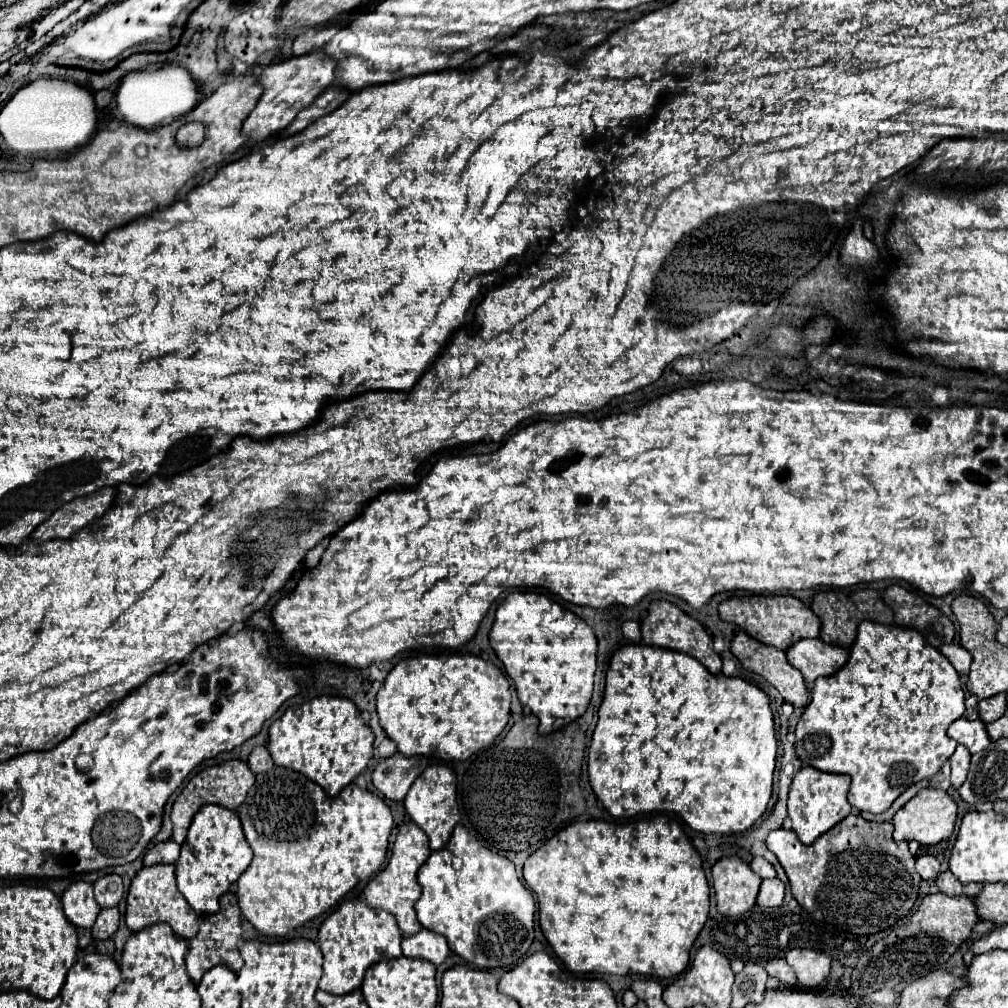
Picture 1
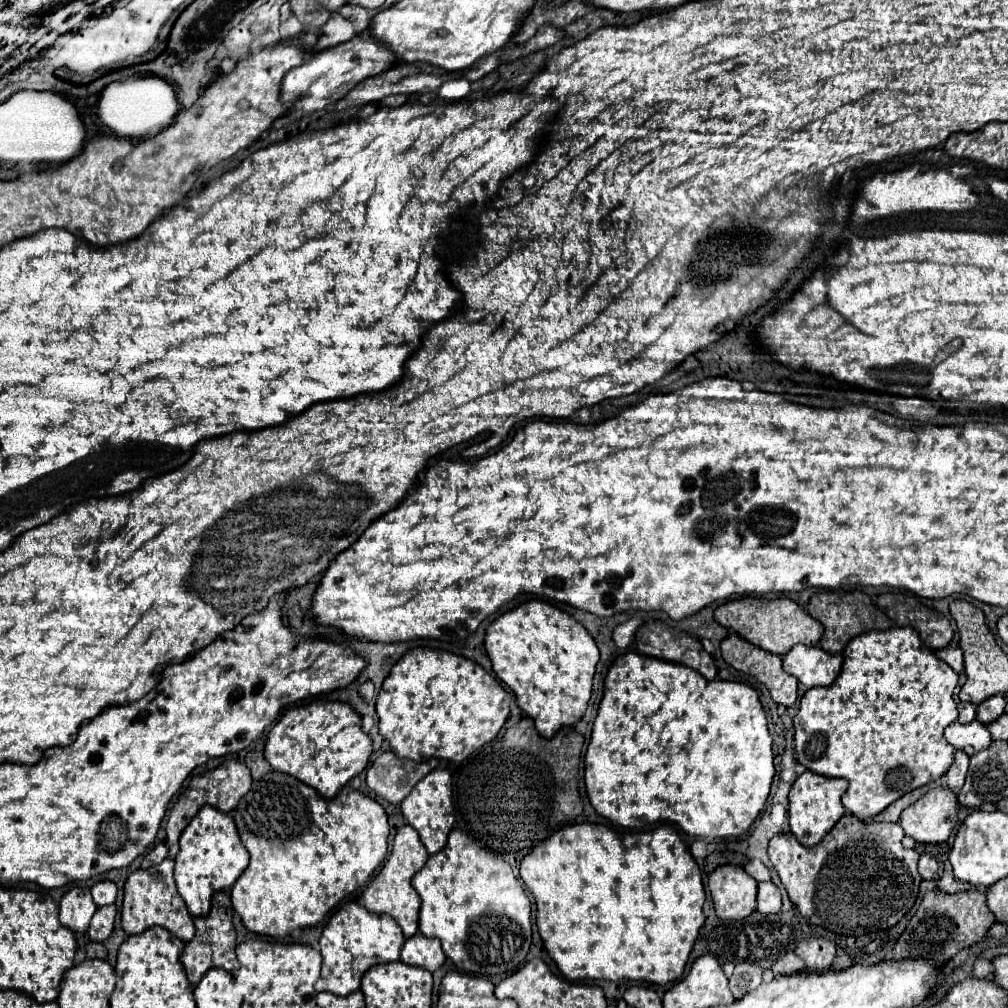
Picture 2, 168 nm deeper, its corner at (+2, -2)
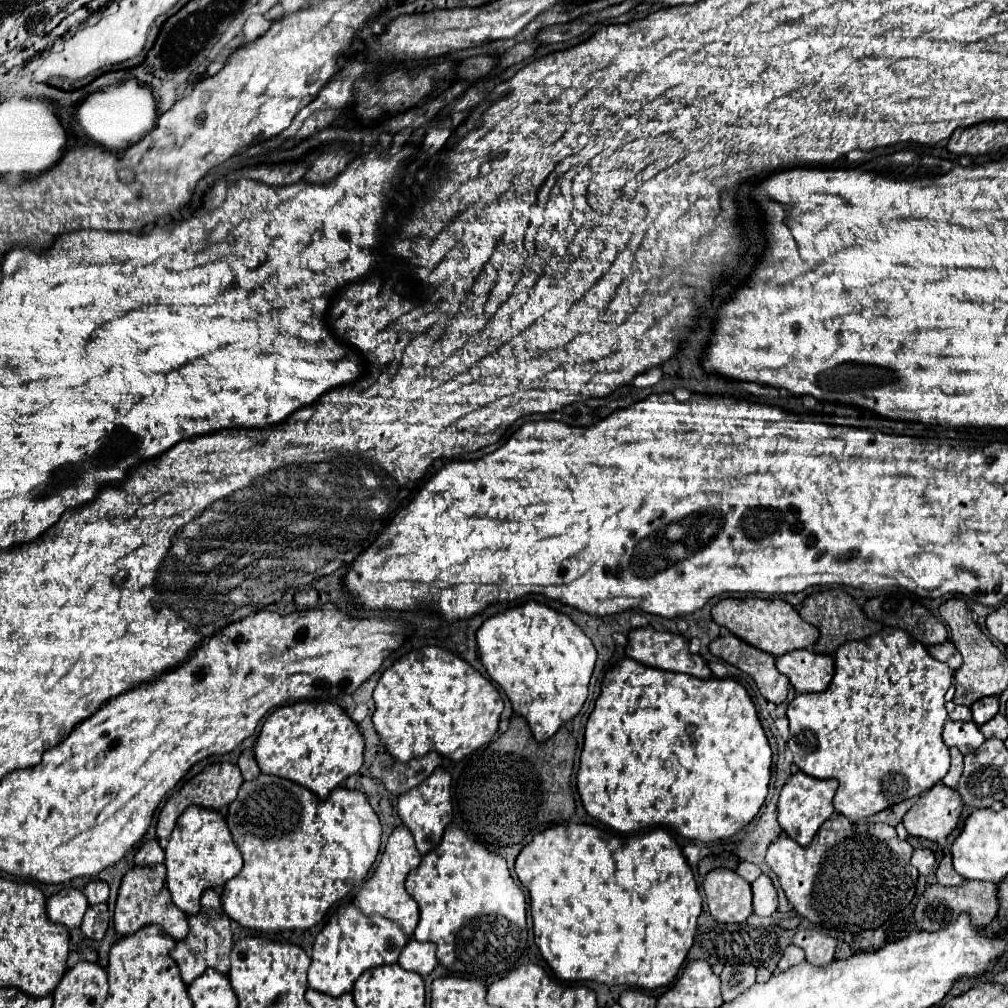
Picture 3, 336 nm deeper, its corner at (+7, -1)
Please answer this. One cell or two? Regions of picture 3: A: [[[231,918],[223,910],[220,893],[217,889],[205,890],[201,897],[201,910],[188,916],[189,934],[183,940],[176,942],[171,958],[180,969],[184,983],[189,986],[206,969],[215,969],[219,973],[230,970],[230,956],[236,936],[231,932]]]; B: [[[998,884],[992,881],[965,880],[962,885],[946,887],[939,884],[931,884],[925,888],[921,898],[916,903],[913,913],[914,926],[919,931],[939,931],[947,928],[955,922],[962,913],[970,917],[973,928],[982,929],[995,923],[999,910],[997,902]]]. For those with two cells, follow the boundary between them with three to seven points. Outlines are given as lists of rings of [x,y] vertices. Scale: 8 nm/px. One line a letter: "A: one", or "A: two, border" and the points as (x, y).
A: one
B: one

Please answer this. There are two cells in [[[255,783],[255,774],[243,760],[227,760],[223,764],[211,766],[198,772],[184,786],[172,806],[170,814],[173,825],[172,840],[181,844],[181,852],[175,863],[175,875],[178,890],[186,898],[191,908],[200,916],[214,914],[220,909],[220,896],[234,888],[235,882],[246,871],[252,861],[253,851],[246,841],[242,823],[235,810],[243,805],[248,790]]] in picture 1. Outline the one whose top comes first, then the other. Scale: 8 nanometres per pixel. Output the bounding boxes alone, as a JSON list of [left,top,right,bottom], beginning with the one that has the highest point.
[[170,760,255,844],[175,804,253,916]]

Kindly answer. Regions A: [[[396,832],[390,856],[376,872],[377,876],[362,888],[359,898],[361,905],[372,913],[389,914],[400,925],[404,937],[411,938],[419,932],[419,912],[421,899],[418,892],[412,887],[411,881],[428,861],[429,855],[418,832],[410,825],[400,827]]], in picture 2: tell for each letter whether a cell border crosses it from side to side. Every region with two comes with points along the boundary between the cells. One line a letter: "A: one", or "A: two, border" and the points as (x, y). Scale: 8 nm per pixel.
A: one

